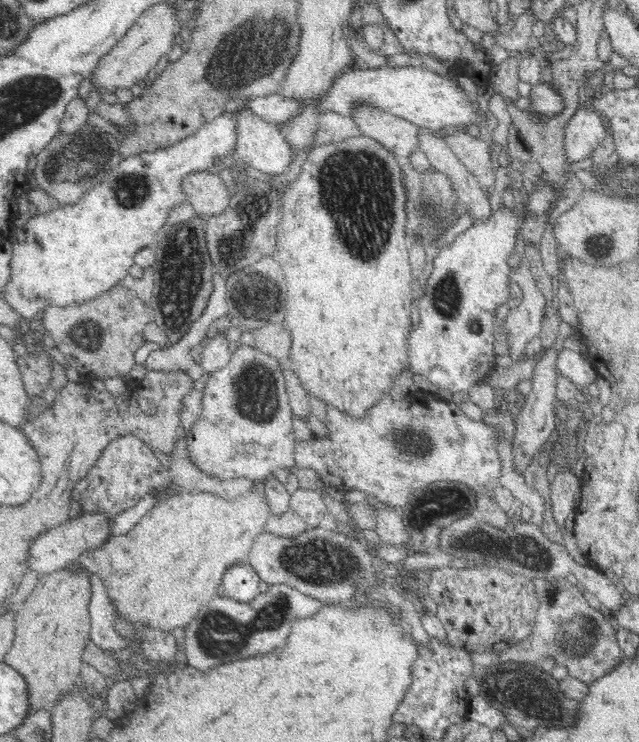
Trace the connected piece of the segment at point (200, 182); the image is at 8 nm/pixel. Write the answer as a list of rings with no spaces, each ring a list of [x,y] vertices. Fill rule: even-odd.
[[[207,171],[188,174],[184,178],[184,194],[195,213],[205,217],[224,213],[231,200],[231,194],[218,174]]]

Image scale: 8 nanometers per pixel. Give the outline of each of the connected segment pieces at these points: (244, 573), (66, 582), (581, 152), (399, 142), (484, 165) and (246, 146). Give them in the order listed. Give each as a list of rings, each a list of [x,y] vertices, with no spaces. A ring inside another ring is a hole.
[[[238,562],[226,568],[222,576],[222,589],[226,596],[238,602],[250,602],[260,593],[258,573],[249,562]]]
[[[65,567],[48,576],[42,576],[34,592],[23,602],[22,610],[16,613],[13,644],[3,662],[19,672],[26,681],[30,712],[51,707],[64,693],[75,689],[83,663],[84,649],[90,644],[90,599],[88,573],[84,573],[84,570],[67,570]]]
[[[587,105],[578,109],[564,128],[568,164],[591,157],[608,133],[608,125],[596,109]]]
[[[358,103],[352,109],[351,117],[362,135],[378,141],[399,159],[408,159],[419,149],[418,134],[423,129],[410,121],[368,103]]]
[[[464,129],[452,135],[444,134],[444,140],[450,147],[454,156],[466,169],[476,176],[486,196],[492,196],[494,190],[494,156],[492,150],[480,138],[473,137]]]
[[[240,110],[236,121],[236,150],[238,157],[248,165],[248,167],[256,168],[256,170],[264,174],[282,174],[288,172],[288,164],[293,161],[295,156],[292,147],[286,143],[281,129],[268,121],[256,116],[248,110]]]

